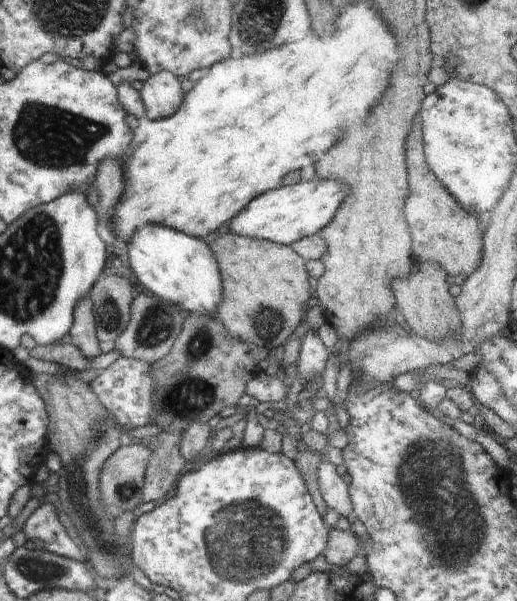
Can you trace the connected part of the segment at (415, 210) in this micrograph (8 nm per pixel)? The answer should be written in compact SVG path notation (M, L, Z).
M418 114L407 133L405 159L409 178L409 197L404 214L411 229L413 255L420 264L439 263L446 271L447 283L462 286L483 261L483 225L475 213L467 213L443 183L429 171L423 153L422 121Z

